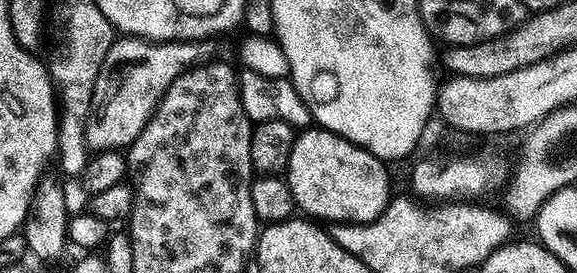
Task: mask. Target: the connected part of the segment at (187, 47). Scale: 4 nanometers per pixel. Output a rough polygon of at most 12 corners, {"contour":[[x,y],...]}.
{"contour":[[119,38],[95,83],[89,150],[140,137],[172,81],[203,58],[194,41]]}

